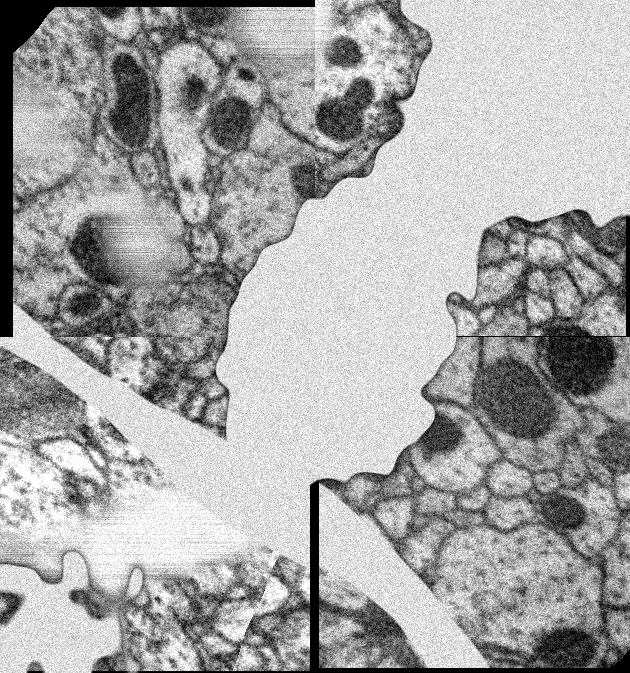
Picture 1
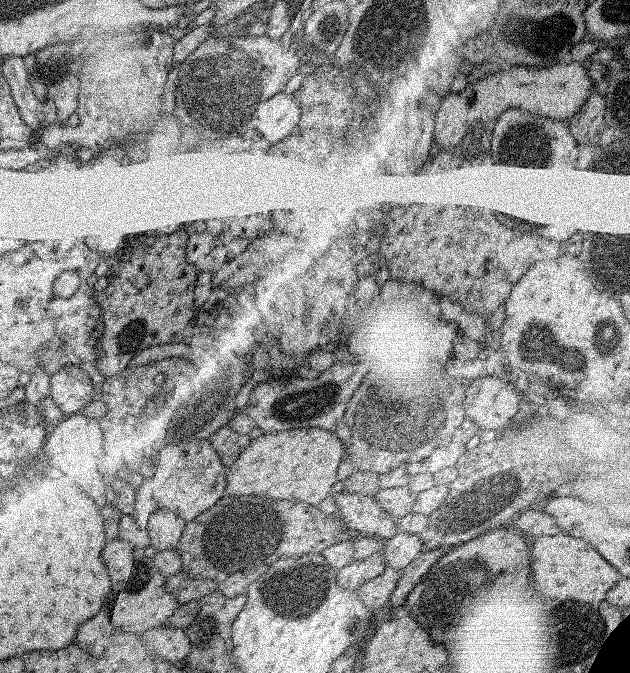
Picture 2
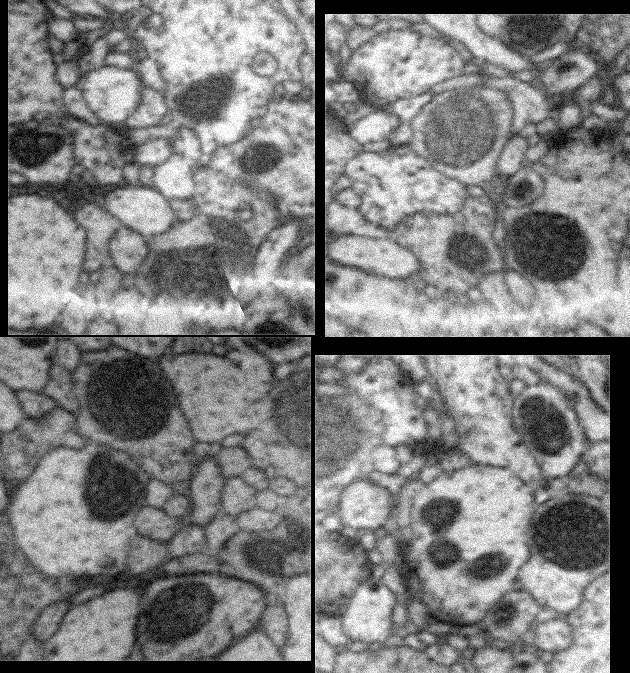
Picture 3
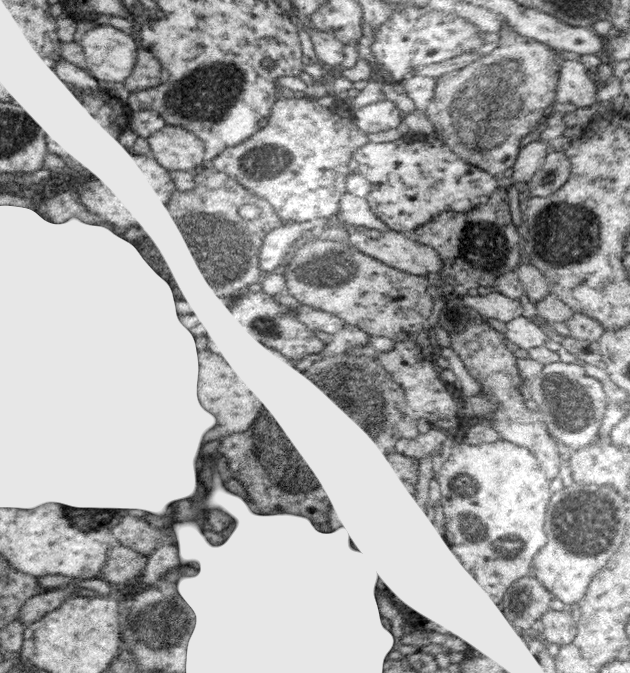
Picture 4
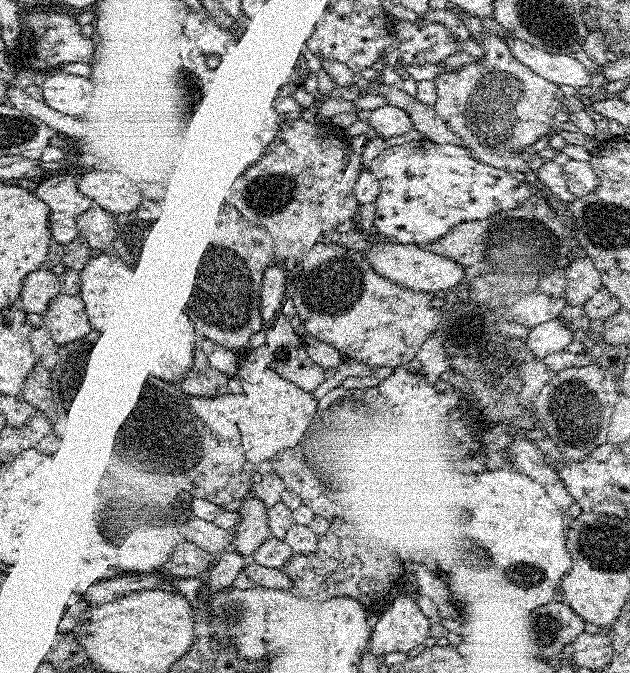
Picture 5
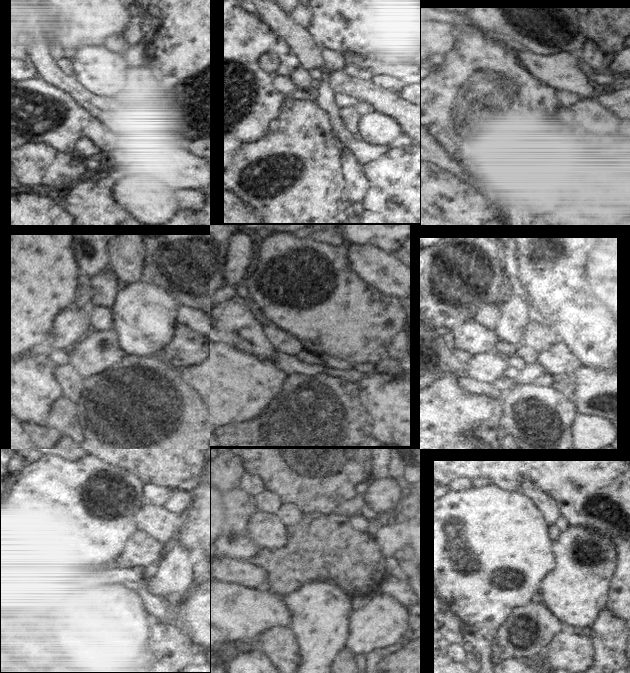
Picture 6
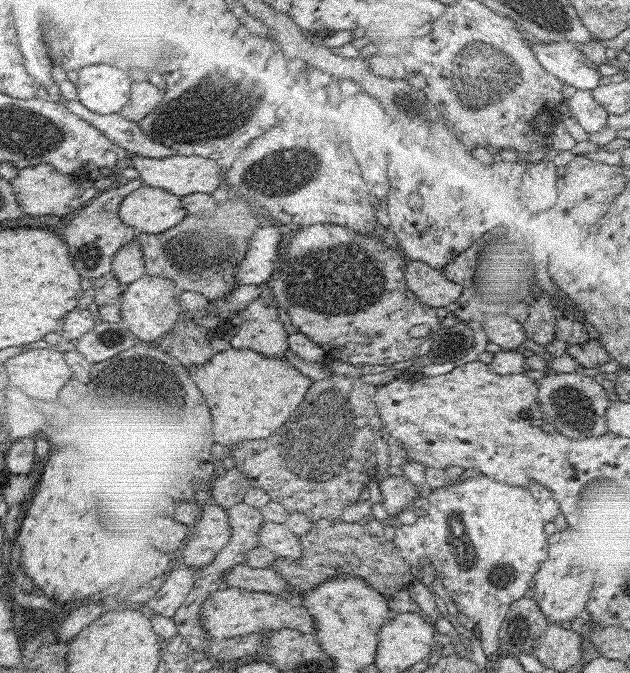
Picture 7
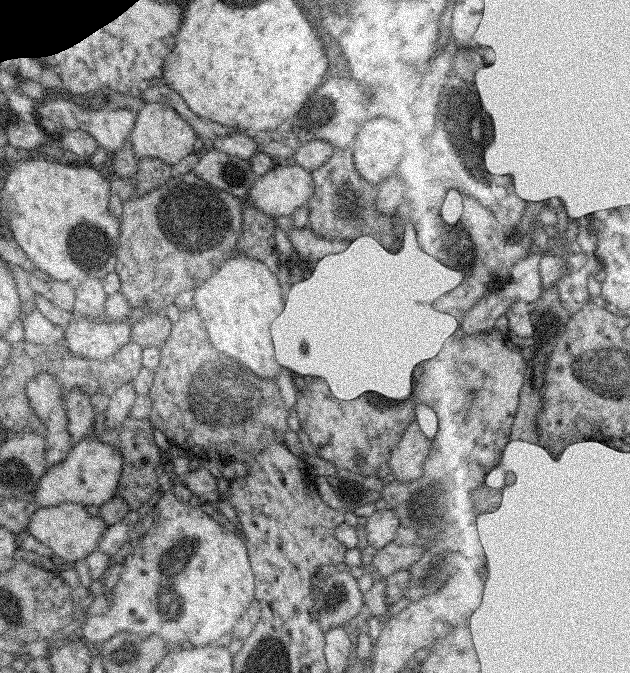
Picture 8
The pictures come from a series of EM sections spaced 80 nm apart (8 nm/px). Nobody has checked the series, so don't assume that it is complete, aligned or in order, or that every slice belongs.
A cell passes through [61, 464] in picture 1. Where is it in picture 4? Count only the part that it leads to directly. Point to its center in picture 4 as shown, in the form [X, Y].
[382, 116]

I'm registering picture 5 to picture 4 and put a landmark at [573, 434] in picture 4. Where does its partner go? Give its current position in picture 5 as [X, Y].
[577, 453]

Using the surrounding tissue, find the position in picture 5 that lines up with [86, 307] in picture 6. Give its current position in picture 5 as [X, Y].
[58, 273]

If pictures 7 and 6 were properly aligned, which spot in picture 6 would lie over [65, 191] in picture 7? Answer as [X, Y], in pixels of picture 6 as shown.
[63, 167]

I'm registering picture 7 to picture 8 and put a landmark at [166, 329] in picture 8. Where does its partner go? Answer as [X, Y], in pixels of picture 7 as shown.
[235, 478]

